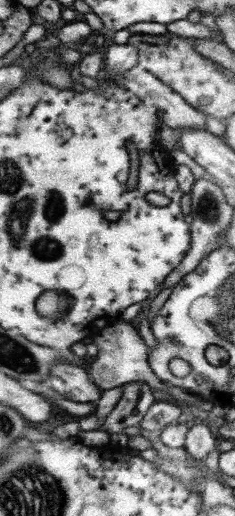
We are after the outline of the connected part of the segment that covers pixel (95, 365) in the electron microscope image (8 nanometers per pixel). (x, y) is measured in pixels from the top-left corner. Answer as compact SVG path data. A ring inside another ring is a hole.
M134 321L129 323L119 322L106 328L97 338L95 344L100 353L91 358L88 365L89 374L102 389L116 389L133 381L146 380L154 389L160 388L164 380L151 366L151 350L140 329L134 326Z

